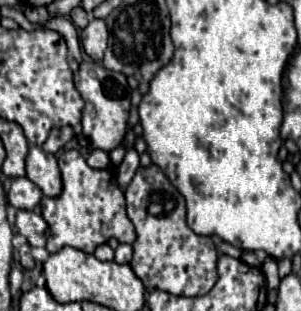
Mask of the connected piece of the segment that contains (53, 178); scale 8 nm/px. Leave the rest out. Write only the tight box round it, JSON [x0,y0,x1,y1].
[27,146,61,198]

